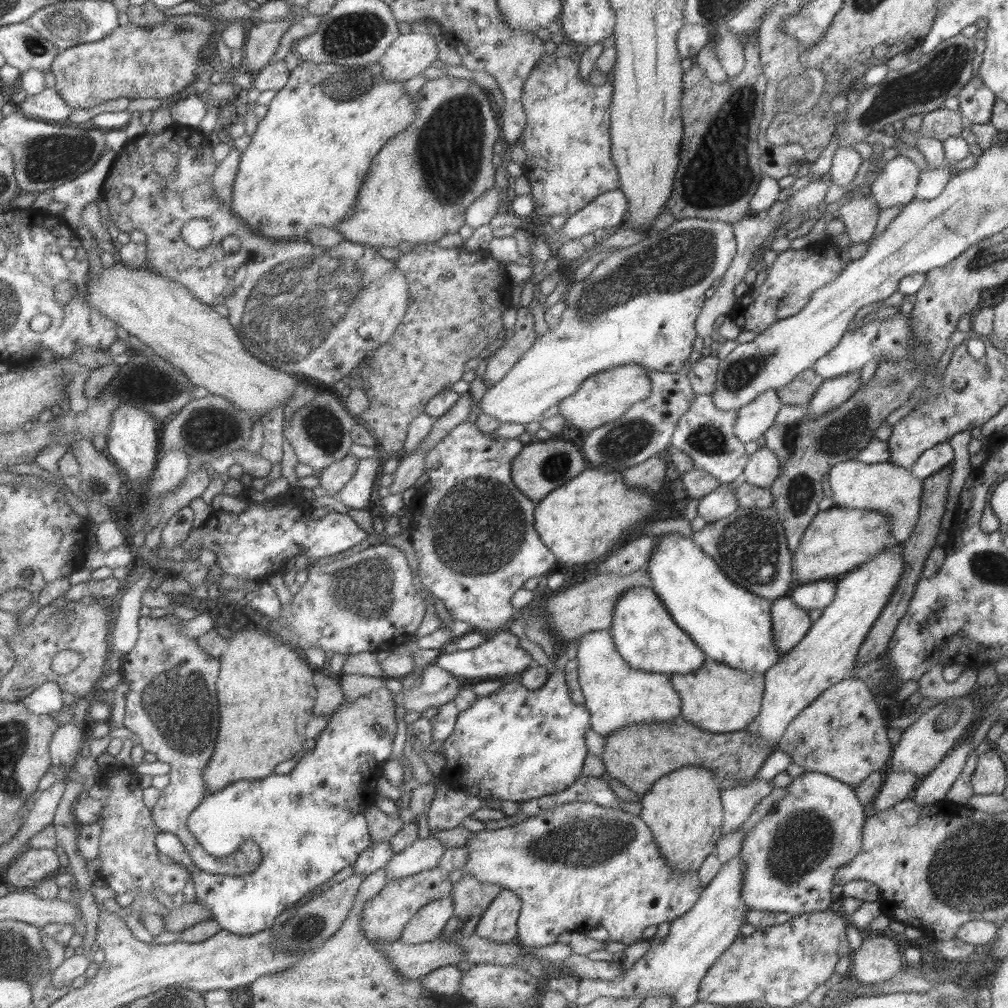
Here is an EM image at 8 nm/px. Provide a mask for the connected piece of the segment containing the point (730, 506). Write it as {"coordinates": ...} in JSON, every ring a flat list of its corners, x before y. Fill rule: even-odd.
{"coordinates":[[721,483,716,489,698,499,697,515,707,523,715,522,719,518,725,518,737,507,737,501,728,486]]}

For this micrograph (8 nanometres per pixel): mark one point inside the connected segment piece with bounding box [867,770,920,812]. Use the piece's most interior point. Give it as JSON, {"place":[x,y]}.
{"place":[896,786]}

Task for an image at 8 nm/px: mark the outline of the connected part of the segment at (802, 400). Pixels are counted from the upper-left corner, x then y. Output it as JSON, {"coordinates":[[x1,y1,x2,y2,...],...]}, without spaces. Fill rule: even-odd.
{"coordinates":[[805,369,798,373,792,382,776,390,781,404,795,406,807,404,815,390,824,382,821,377,815,375,812,369]]}

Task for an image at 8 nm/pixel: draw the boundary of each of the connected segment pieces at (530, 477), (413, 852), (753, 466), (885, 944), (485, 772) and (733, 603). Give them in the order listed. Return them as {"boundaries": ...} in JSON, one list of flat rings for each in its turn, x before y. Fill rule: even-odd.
{"boundaries":[[[552,437,546,441,534,440,523,445,523,448,511,459,510,478,512,483,536,504,558,486,575,478,585,470,585,458,575,445,560,437]],[[431,835,425,839,417,839,407,848,391,856,391,859,383,868,385,878,388,881,395,880,396,878,405,878,423,870,433,869,437,866,441,853,445,849]],[[759,447,749,456,742,473,745,482,759,488,771,488,772,482,779,474,779,462,775,454,767,447]],[[869,934,850,955,848,974,863,984,873,985,891,979,901,968,897,944,883,935]],[[553,667,553,672,537,690,525,688,518,680,506,679,497,692,476,697,467,710,457,714,453,732,436,749,445,757,445,766,438,777,450,789,478,796,486,802,511,800,519,803,561,792,582,775,583,761,588,752,584,734,590,729,589,713,583,705,570,699,564,669,560,671]],[[660,535,646,562,646,572,651,590,671,615,671,621,691,638,705,657,748,673,761,674,783,658,783,653,779,653,771,641,769,608,772,602,731,583,690,536]]]}

